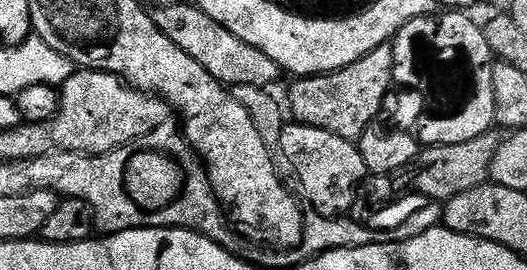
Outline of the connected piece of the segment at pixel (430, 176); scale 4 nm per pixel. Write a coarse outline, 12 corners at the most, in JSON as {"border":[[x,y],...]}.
{"border":[[497,137],[425,147],[407,168],[369,175],[384,204],[413,188],[446,202],[489,183]]}

